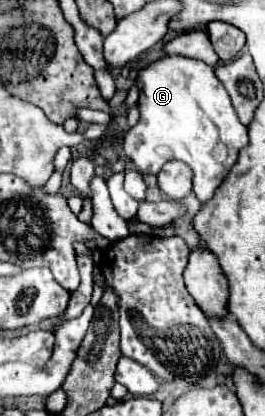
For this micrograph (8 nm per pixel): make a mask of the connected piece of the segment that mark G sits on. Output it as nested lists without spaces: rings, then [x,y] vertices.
[[[164,56],[154,62],[148,62],[144,68],[138,70],[136,86],[140,90],[138,108],[140,108],[140,120],[134,128],[128,130],[124,136],[122,148],[126,158],[142,172],[142,174],[158,174],[160,168],[168,160],[182,160],[186,162],[194,172],[194,194],[200,202],[208,202],[214,194],[214,190],[220,186],[224,176],[230,172],[238,158],[238,150],[248,144],[246,126],[238,120],[228,92],[222,86],[222,82],[216,78],[214,68],[208,66],[202,60],[186,58],[186,56]]]

